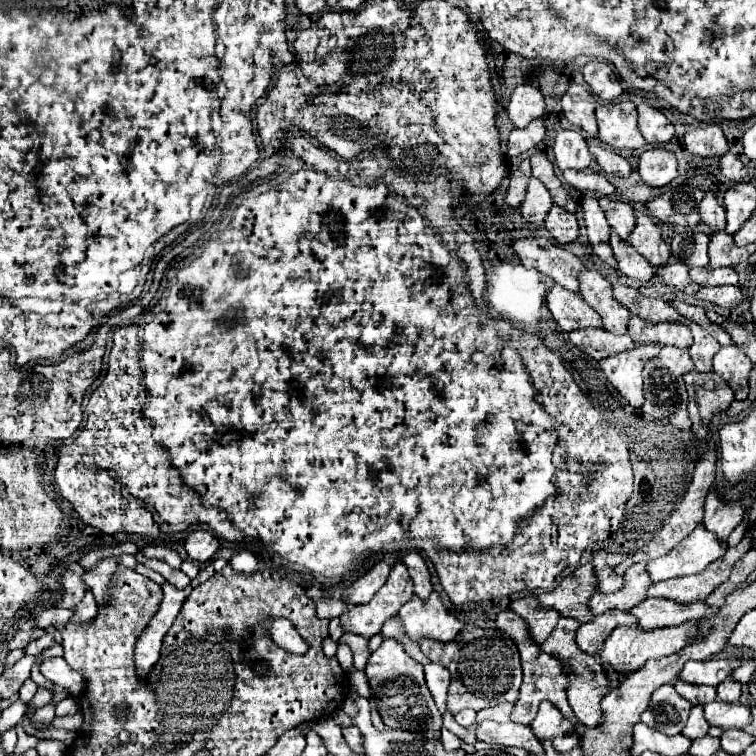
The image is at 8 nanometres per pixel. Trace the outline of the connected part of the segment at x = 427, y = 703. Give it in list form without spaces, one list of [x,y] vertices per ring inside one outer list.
[[[385,639],[377,651],[371,653],[365,675],[369,679],[371,687],[371,705],[379,711],[383,723],[391,729],[421,729],[427,733],[427,737],[441,735],[441,713],[435,707],[433,697],[429,695],[429,689],[423,679],[423,665],[411,659],[401,643],[395,639]]]

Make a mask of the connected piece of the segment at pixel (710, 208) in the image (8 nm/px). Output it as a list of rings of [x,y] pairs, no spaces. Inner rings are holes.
[[[707,193],[703,201],[699,203],[699,213],[701,221],[715,227],[715,229],[725,229],[725,209],[723,205],[715,199],[713,193]]]

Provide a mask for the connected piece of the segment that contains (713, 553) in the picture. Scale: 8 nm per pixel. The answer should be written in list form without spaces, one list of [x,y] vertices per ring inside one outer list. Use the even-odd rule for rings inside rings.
[[[697,525],[691,535],[687,535],[675,549],[667,555],[653,559],[647,563],[647,573],[653,583],[663,579],[693,575],[707,569],[709,563],[721,559],[727,551],[727,543],[713,541],[713,535],[703,527]]]

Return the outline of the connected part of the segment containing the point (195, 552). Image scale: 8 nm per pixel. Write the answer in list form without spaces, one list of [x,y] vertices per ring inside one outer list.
[[[195,531],[185,539],[185,549],[191,559],[207,563],[219,551],[219,541],[209,531]]]

